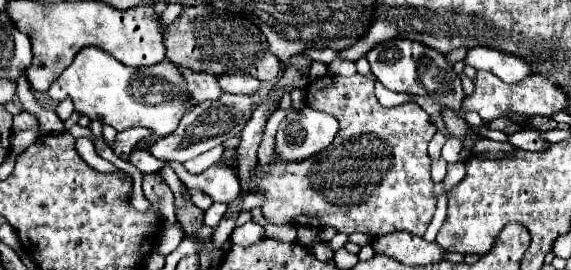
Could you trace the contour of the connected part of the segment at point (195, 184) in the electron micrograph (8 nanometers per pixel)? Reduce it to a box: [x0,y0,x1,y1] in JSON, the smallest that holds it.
[172,148,240,202]

